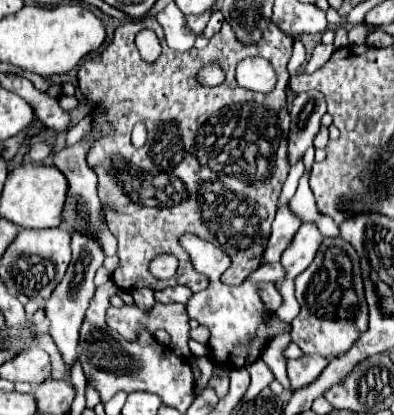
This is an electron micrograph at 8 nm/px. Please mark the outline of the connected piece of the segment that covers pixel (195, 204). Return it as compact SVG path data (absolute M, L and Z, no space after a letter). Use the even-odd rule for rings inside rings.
M147 16L145 20L135 20L135 22L123 24L115 30L115 38L113 38L111 46L107 46L105 52L101 52L97 58L87 60L79 68L79 74L77 74L79 88L85 94L85 98L95 108L105 110L105 116L101 116L95 122L95 128L101 122L113 122L113 126L115 126L113 138L103 138L103 140L95 142L95 146L91 148L91 166L97 170L99 180L105 182L105 174L115 178L115 174L123 172L125 168L131 168L131 170L139 168L139 172L145 172L149 176L165 174L169 178L169 192L149 192L149 204L127 200L127 192L119 186L119 182L115 182L115 188L109 188L109 184L99 186L101 202L107 206L113 206L117 210L117 212L107 214L107 226L113 232L113 236L119 240L117 254L121 260L121 266L113 272L113 282L121 290L135 290L135 288L165 290L169 286L187 286L191 292L199 292L203 288L207 288L209 286L207 276L195 274L195 270L191 270L191 262L187 262L187 254L183 254L183 248L179 246L179 234L193 232L193 234L199 234L201 238L215 242L219 248L227 250L227 254L231 256L233 262L231 262L231 268L223 274L223 284L237 286L237 284L245 282L249 278L249 274L253 274L263 264L261 262L263 256L259 256L259 254L267 248L271 224L273 224L273 218L277 212L281 186L289 174L287 136L289 136L291 116L287 110L287 94L285 92L289 86L287 64L291 58L293 40L289 36L285 36L275 24L269 24L269 28L263 32L263 36L257 44L241 44L235 38L235 32L229 22L223 22L221 32L217 32L211 38L209 46L203 50L191 48L187 52L175 52L175 50L167 48L167 44L163 40L165 40L163 30L153 16ZM141 28L155 30L157 38L161 40L163 54L153 64L147 64L145 60L141 60L141 56L137 52L133 38ZM247 56L263 56L273 64L279 80L277 80L277 86L271 94L259 94L259 92L251 92L251 90L237 86L235 66ZM213 60L217 60L225 68L227 78L221 86L203 88L201 84L197 84L195 74L199 72L201 66L205 66ZM137 122L145 122L147 130L149 130L147 146L141 150L133 148L133 144L129 140L131 138L129 134ZM159 254L173 254L179 258L177 274L169 280L159 280L149 272L151 260Z

